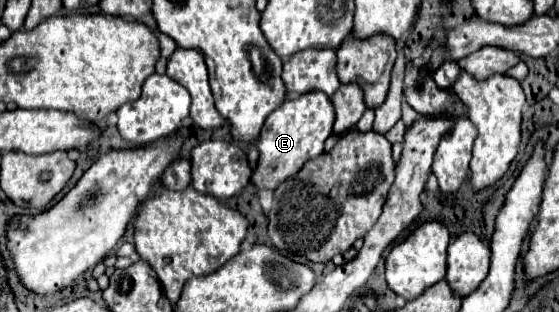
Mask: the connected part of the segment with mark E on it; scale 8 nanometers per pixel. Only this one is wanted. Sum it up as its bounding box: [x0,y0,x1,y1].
[251,92,333,190]

